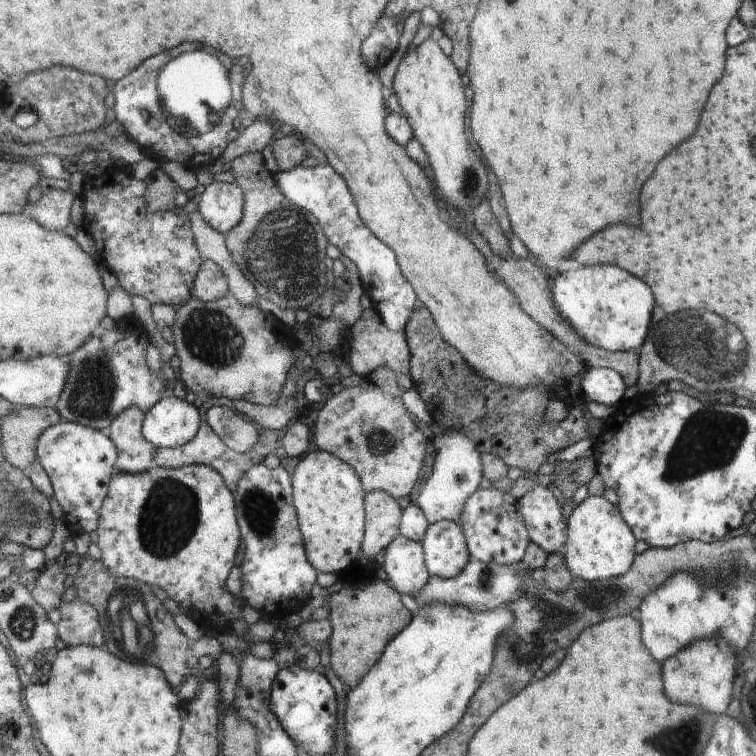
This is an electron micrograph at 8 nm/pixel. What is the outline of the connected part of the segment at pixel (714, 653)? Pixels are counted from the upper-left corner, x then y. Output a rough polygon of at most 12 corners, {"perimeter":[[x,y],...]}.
{"perimeter":[[714,635],[662,662],[678,704],[724,715],[734,648]]}

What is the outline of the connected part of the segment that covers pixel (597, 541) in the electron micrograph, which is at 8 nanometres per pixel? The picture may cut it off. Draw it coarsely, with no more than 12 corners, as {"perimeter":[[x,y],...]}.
{"perimeter":[[588,496],[570,514],[574,579],[626,574],[634,536],[621,509]]}

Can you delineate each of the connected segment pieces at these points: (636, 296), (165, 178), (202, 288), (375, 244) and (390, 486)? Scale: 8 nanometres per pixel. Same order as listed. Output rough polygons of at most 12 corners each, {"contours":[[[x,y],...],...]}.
{"contours":[[[614,265],[561,269],[558,312],[592,346],[644,346],[656,298]],[[161,168],[146,179],[148,208],[152,212],[175,210],[178,187]],[[212,260],[197,272],[194,296],[212,302],[228,294],[226,275]],[[328,164],[277,171],[356,264],[371,307],[404,331],[416,302],[394,252]],[[395,372],[328,398],[314,443],[364,492],[408,496],[426,438]]]}

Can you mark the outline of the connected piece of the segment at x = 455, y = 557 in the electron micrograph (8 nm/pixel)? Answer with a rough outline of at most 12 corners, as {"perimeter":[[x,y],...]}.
{"perimeter":[[456,521],[432,523],[420,542],[432,576],[454,578],[472,560]]}

